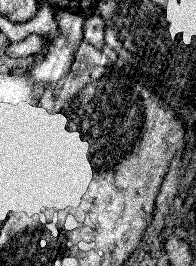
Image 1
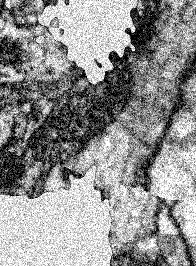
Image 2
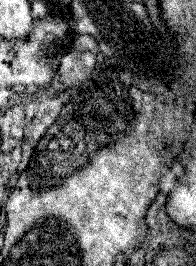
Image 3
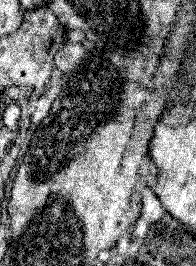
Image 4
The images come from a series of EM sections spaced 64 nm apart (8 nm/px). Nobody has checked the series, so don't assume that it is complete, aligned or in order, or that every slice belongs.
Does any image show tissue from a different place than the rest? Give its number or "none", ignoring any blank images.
none

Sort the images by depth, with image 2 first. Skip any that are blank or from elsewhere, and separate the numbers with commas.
2, 4, 3, 1

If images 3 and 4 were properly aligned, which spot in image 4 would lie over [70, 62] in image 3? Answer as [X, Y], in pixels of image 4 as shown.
[62, 58]

